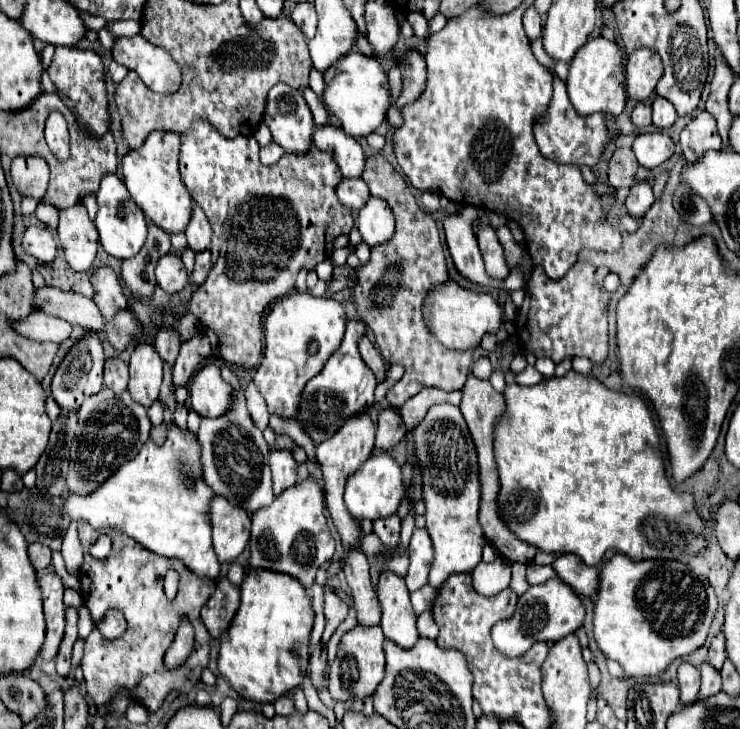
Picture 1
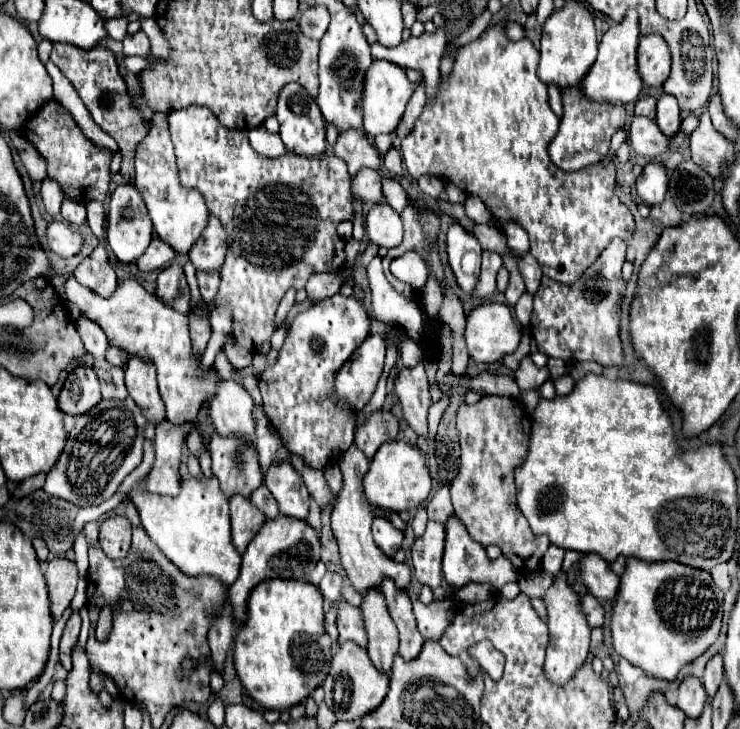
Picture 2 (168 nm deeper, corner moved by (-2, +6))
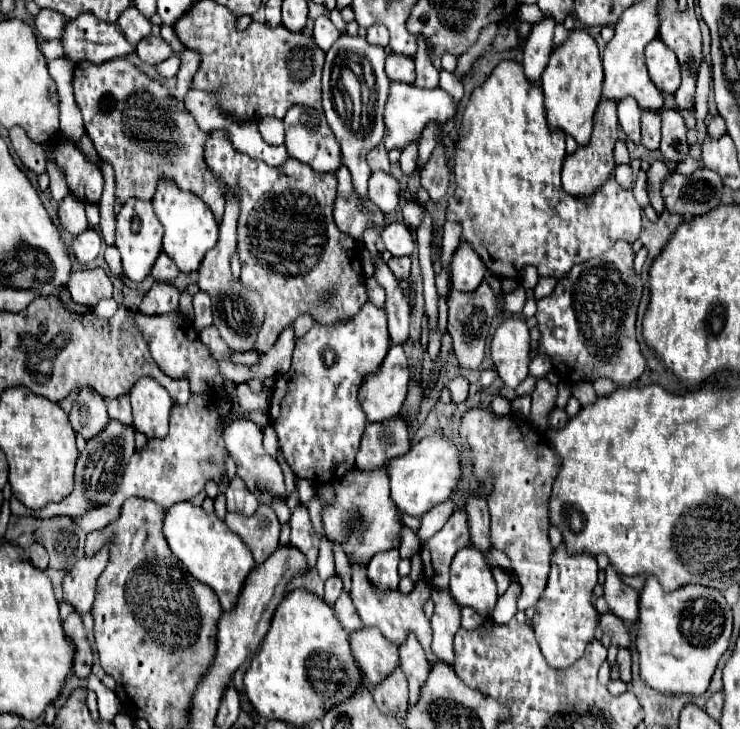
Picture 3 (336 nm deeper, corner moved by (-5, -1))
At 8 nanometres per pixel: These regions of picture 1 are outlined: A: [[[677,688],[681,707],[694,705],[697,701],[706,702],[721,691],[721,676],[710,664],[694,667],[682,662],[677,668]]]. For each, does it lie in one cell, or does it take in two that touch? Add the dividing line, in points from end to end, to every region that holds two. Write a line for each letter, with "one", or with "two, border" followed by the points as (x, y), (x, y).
A: two, border (698, 668), (700, 687), (697, 693), (697, 700)

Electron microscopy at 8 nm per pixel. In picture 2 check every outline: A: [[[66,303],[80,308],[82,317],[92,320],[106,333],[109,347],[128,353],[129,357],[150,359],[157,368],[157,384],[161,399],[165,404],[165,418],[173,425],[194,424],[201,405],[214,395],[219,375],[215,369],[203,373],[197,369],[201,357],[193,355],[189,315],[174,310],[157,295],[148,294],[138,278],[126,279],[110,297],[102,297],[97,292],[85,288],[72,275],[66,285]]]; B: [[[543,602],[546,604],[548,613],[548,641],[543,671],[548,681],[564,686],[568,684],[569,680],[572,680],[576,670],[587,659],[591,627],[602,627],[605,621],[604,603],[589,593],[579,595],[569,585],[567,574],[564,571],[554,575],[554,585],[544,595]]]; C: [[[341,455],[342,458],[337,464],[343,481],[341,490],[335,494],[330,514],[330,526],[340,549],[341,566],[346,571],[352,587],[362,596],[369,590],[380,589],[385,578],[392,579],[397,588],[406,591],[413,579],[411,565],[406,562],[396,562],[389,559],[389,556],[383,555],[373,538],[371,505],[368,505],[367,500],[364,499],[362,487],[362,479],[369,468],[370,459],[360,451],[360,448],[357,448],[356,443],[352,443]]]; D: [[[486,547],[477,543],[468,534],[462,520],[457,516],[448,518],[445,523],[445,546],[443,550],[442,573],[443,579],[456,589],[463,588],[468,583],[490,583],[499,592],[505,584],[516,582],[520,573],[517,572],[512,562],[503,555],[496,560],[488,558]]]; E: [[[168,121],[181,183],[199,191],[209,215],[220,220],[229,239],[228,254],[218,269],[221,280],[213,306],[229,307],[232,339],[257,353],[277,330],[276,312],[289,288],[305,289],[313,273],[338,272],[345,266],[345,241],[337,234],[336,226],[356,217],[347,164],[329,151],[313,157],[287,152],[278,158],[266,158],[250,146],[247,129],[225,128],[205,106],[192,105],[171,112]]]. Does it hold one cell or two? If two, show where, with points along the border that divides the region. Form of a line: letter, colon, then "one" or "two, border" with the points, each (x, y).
A: one
B: two, border (579, 595), (578, 609), (591, 626)
C: one
D: one
E: one

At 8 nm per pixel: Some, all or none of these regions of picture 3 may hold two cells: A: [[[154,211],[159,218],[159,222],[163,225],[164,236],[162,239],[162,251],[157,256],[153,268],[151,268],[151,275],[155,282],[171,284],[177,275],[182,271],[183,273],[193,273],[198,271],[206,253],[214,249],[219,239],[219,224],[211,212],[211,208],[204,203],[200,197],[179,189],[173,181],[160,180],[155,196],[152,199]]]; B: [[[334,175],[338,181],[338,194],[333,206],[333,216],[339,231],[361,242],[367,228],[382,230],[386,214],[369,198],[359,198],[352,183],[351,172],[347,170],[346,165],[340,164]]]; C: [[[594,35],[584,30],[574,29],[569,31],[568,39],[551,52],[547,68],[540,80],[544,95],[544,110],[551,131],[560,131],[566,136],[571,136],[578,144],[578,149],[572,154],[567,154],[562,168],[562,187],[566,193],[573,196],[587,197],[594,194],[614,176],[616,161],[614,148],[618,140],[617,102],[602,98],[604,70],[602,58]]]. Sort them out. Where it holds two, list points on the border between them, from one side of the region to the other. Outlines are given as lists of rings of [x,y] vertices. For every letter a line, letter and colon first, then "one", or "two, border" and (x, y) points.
A: two, border (162, 251), (171, 259), (179, 272)
B: one
C: two, border (601, 97), (593, 113), (593, 128), (590, 138), (585, 145), (578, 146)

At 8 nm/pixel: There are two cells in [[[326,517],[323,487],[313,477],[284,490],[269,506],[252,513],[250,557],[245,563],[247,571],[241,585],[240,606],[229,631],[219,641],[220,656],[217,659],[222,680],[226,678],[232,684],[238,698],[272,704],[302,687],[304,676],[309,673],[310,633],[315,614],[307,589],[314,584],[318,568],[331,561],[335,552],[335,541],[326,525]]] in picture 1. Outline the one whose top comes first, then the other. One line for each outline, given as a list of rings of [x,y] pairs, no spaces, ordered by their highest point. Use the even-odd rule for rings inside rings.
[[[313,477],[297,483],[275,497],[269,506],[252,513],[249,559],[246,569],[262,569],[296,578],[303,588],[314,584],[316,571],[332,560],[334,538],[326,525],[327,511],[323,487]]]
[[[247,569],[241,585],[240,606],[229,631],[219,641],[220,650],[217,667],[222,680],[226,678],[238,692],[238,698],[253,700],[261,704],[274,703],[278,698],[302,687],[304,676],[309,673],[311,658],[310,633],[314,624],[314,609],[308,590],[296,578],[287,574],[262,569]]]

